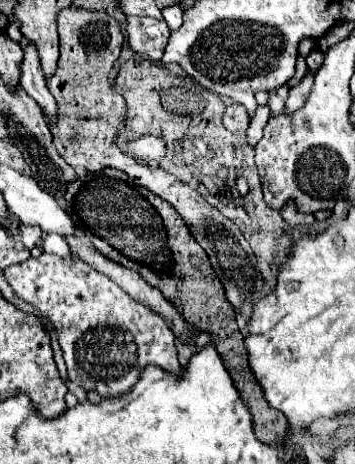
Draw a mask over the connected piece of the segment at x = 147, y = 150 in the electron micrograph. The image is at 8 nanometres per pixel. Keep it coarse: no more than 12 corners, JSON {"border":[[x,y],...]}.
{"border":[[159,136],[129,140],[129,156],[145,164],[165,156]]}

